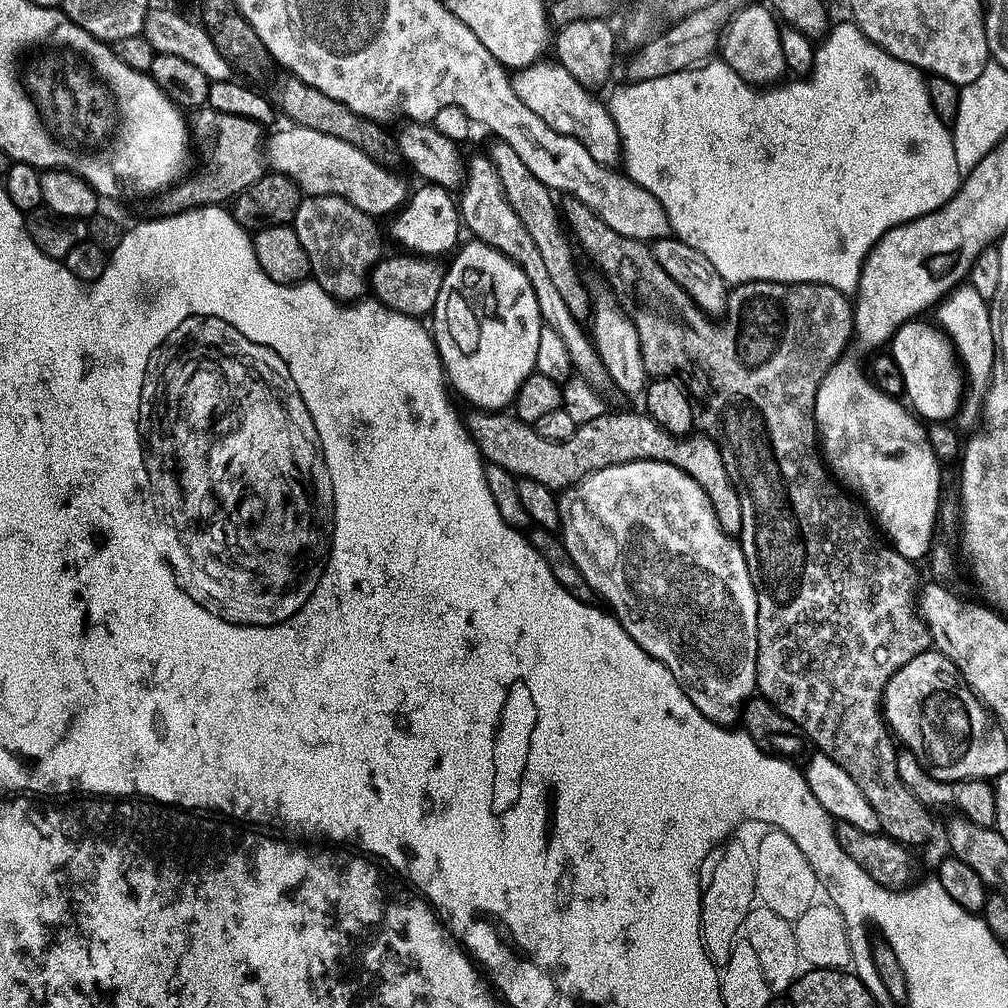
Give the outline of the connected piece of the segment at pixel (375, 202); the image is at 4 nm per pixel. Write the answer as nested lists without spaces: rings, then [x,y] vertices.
[[[288,126],[285,132],[278,133],[273,140],[271,137],[270,168],[273,173],[288,176],[300,187],[301,193],[305,197],[337,196],[354,206],[358,206],[358,210],[362,210],[366,215],[373,218],[381,218],[380,216],[388,215],[391,217],[393,214],[399,213],[410,200],[408,184],[396,173],[396,170],[382,165],[376,160],[371,160],[369,156],[362,154],[362,150],[358,150],[338,138],[330,138],[326,134],[318,134],[318,130]]]

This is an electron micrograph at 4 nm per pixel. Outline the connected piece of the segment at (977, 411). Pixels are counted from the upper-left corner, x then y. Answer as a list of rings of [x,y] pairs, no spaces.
[[[961,286],[935,309],[935,323],[952,342],[956,355],[970,381],[970,395],[959,413],[959,423],[975,425],[982,416],[982,401],[988,395],[988,386],[992,382],[992,371],[996,365],[998,351],[998,332],[994,327],[994,312],[991,312],[989,301],[978,294],[971,286]]]

